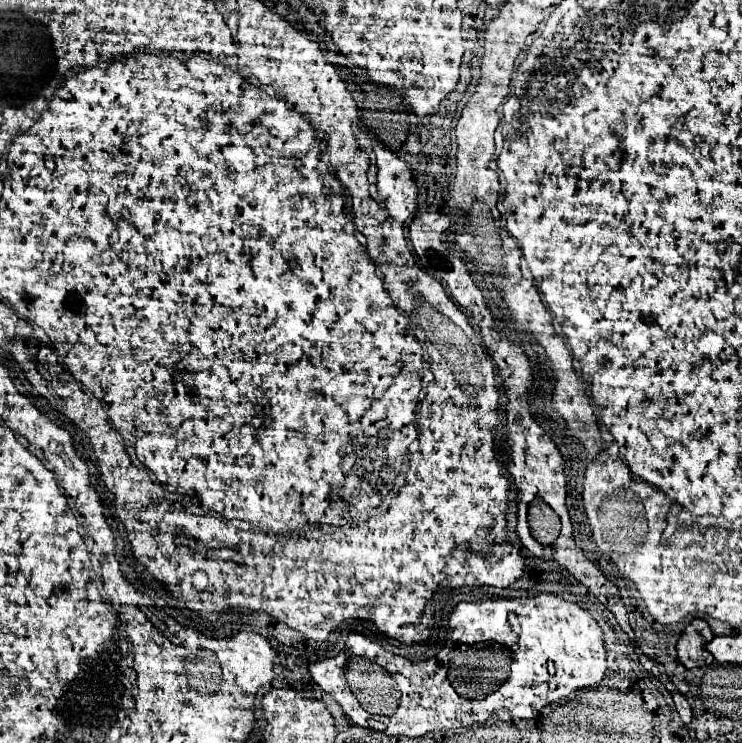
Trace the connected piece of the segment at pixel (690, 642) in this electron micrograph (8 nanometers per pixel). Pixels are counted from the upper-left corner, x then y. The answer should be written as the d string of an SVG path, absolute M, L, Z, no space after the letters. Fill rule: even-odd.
M693 620L681 634L677 642L677 654L685 668L697 668L697 666L709 666L713 664L713 656L705 650L705 644L711 642L715 634L711 632L709 624L705 620Z

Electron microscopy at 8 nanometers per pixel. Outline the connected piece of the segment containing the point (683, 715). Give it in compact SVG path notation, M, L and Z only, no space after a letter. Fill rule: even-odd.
M680 693L673 694L673 700L681 720L684 724L689 724L693 719L693 710L687 699L681 700L681 698L685 697ZM689 718L691 718L691 720L689 720Z

